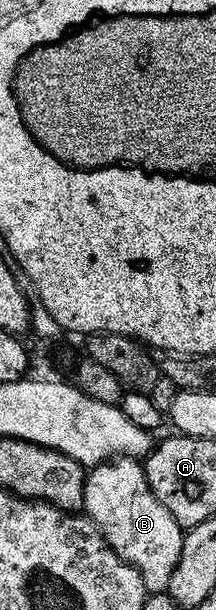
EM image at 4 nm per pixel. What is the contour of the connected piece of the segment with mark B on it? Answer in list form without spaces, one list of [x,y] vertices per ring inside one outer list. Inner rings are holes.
[[[120,455],[94,466],[83,483],[83,509],[99,526],[111,550],[141,575],[148,594],[166,593],[181,555],[184,530],[156,499],[142,464],[134,457]]]

